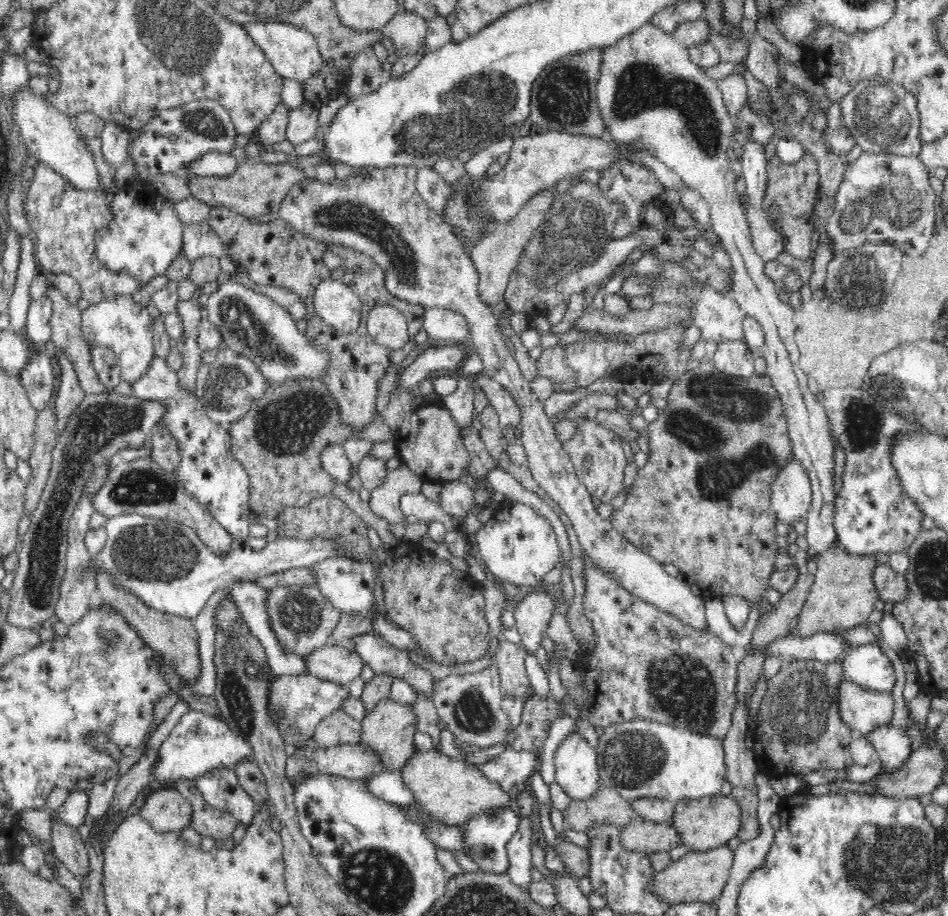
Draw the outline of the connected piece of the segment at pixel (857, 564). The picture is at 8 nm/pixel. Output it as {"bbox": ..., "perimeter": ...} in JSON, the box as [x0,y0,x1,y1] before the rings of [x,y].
{"bbox":[788,542,878,639],"perimeter":[[[834,542],[816,558],[814,584],[796,618],[796,623],[789,628],[788,635],[799,636],[800,639],[820,632],[840,633],[856,628],[866,622],[870,612],[875,609],[874,603],[878,600],[871,575],[877,562],[874,555],[850,556]]]}

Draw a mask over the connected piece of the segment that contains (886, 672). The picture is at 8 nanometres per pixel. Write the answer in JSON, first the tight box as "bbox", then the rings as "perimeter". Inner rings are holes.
{"bbox":[842,644,896,692],"perimeter":[[[880,644],[852,646],[844,658],[842,669],[846,677],[865,689],[891,692],[896,684],[892,662],[882,652]]]}

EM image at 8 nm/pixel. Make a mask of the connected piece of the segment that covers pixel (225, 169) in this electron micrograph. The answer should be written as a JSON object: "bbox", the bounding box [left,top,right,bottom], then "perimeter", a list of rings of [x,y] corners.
{"bbox":[182,152,239,177],"perimeter":[[[210,152],[200,156],[198,160],[190,162],[182,174],[186,177],[198,177],[200,175],[225,177],[236,172],[239,163],[230,154]]]}

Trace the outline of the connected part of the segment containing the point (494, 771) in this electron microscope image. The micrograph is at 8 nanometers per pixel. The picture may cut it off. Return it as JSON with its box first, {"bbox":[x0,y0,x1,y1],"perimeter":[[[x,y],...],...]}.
{"bbox":[478,748,542,791],"perimeter":[[[508,748],[478,767],[488,778],[498,781],[504,790],[512,791],[515,785],[525,786],[532,774],[542,770],[542,760],[536,752],[537,749],[516,751]]]}

